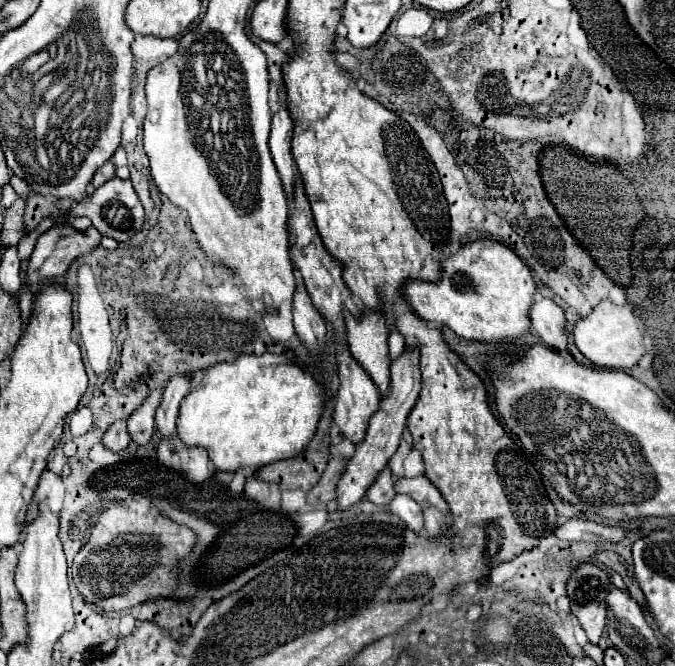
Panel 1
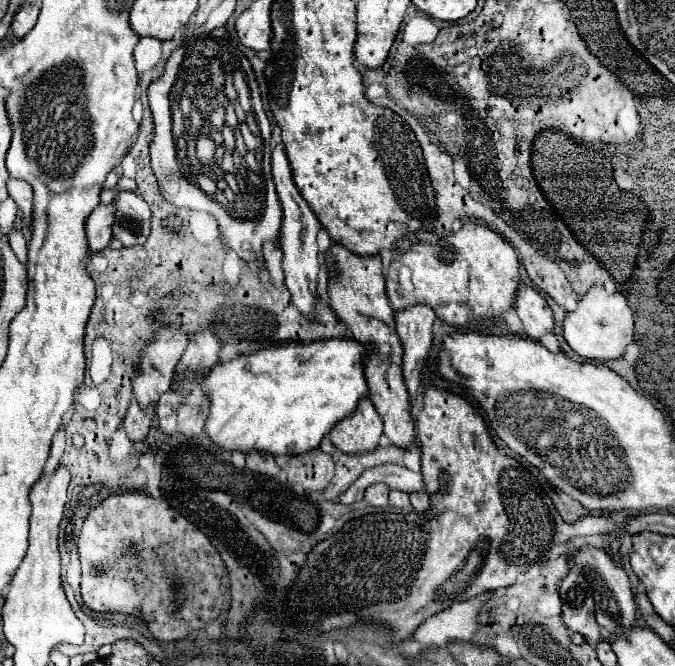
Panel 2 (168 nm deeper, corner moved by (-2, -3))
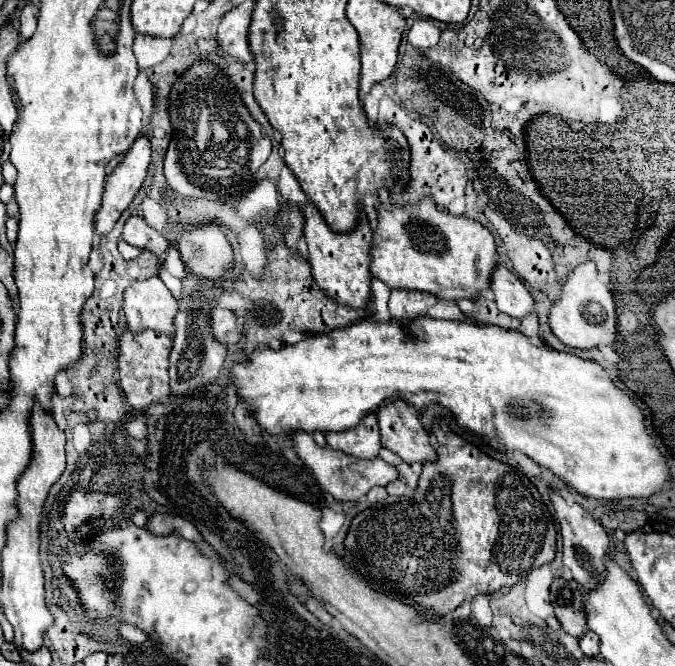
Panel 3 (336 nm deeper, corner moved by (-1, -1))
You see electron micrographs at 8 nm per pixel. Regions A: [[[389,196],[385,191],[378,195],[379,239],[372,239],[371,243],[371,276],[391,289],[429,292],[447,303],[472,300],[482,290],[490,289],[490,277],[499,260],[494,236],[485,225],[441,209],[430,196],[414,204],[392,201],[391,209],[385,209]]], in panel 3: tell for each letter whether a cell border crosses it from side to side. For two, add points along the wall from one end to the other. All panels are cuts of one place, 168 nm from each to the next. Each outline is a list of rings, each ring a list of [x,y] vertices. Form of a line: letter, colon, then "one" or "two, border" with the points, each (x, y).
A: one

